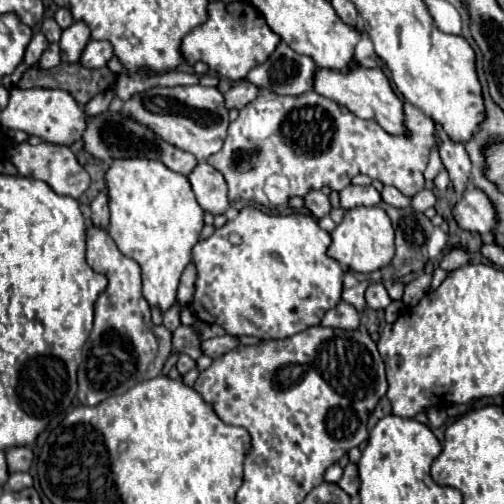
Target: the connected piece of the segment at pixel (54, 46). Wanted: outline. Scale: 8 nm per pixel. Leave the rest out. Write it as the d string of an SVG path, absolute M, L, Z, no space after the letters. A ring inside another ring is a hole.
M52 42L52 44L46 48L46 52L42 54L38 66L44 68L44 70L48 70L48 68L54 68L54 66L58 66L58 64L60 64L60 48L58 48L58 42Z

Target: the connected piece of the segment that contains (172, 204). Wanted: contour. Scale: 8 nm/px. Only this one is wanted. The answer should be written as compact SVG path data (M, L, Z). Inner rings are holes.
M112 160L104 180L110 208L108 234L124 256L140 264L144 298L150 306L158 304L164 312L176 304L180 274L192 260L192 246L198 242L200 230L204 228L204 210L198 206L188 178L172 172L160 160Z

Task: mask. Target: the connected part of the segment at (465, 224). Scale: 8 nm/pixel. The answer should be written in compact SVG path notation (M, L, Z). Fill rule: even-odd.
M466 190L462 194L462 200L454 208L454 218L464 230L474 230L480 234L496 232L498 228L498 218L496 218L496 208L492 202L488 202L488 196L480 190Z

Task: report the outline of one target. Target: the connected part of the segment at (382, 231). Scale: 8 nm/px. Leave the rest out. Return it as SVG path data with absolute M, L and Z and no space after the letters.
M356 206L344 214L344 220L332 232L328 256L356 272L374 272L390 264L394 256L394 230L388 214L380 206Z

